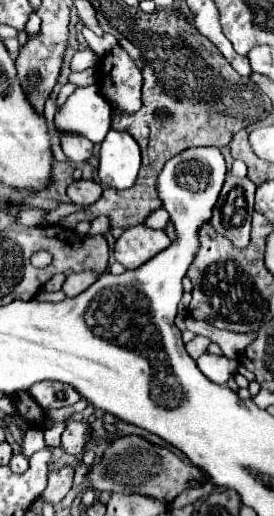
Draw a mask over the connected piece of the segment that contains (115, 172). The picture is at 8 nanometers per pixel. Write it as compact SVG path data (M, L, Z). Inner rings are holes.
M109 130L99 146L99 180L105 186L125 190L135 184L141 166L141 152L127 132Z

